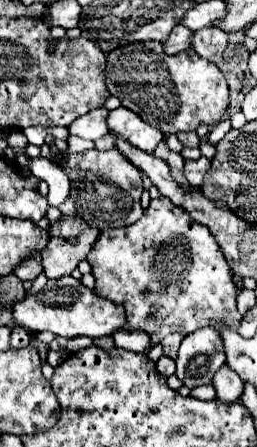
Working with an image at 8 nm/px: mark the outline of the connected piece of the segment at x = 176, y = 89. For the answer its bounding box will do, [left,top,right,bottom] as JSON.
[105,42,229,134]

